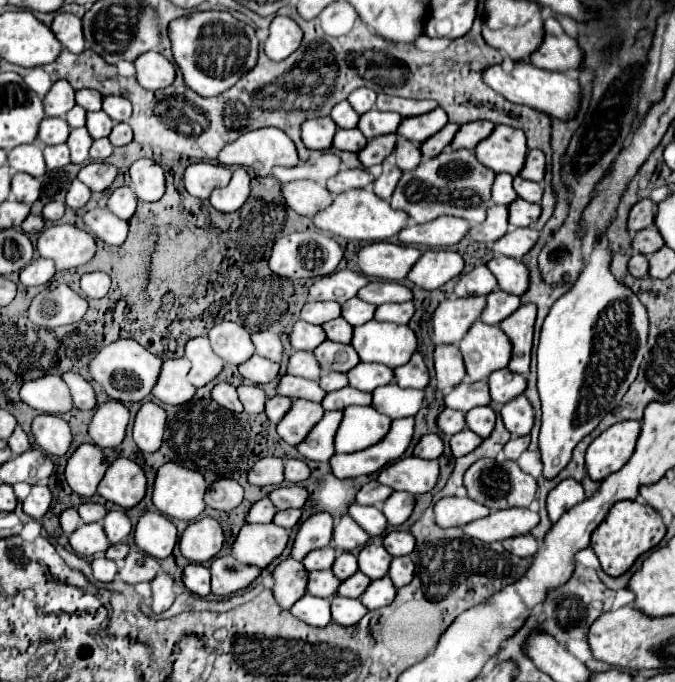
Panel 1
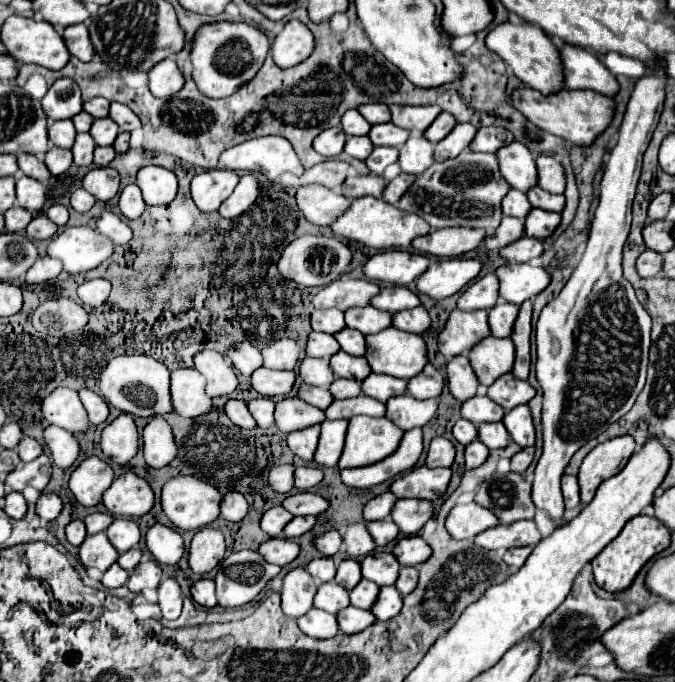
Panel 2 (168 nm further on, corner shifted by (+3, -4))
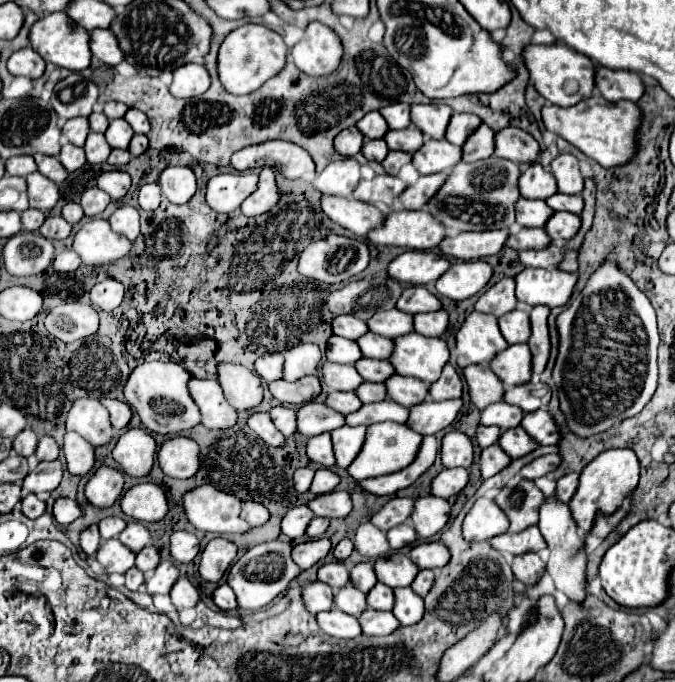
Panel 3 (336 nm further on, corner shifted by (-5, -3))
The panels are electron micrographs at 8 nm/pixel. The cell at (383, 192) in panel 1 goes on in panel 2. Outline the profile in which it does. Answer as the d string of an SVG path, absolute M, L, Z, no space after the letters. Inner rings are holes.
M401 173L401 175L397 175L395 179L391 179L391 181L387 183L385 191L383 191L383 201L395 205L395 203L401 199L401 195L407 191L407 187L413 183L413 179L415 179L415 177L409 175L409 173Z

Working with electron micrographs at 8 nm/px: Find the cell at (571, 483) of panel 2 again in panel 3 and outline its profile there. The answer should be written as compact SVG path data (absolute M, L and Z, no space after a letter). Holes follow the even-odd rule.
M567 474L563 478L557 480L557 488L555 488L555 498L561 502L569 502L577 490L579 484L579 474Z

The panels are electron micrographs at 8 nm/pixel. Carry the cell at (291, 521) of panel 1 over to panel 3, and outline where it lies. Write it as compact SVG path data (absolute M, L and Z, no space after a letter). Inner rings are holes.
M313 518L309 528L307 528L307 536L309 538L319 538L319 536L323 536L327 532L327 528L329 528L329 520L327 518Z

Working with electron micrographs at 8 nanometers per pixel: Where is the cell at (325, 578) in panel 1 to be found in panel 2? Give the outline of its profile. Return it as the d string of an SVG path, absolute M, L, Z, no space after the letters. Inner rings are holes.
M335 581L329 583L321 583L317 587L317 595L315 595L315 603L317 609L329 611L329 613L337 613L341 609L345 609L349 605L349 591L341 585L337 585Z

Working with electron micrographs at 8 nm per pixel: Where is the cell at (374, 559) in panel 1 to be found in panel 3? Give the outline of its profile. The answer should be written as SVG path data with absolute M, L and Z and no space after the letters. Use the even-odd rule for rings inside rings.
M401 552L383 556L375 562L375 574L377 578L391 586L391 588L401 588L401 586L411 586L413 578L417 576L419 568Z

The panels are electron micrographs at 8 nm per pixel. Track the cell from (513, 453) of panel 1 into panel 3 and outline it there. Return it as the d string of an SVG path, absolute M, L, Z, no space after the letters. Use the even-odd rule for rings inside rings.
M559 454L541 456L541 458L533 460L531 464L527 464L527 466L521 470L521 478L525 478L525 480L537 480L537 478L553 472L559 464L561 464L561 456L559 456Z

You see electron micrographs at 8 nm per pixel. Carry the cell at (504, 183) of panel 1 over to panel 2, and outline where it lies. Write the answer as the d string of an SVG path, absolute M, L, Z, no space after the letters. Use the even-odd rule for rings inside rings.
M509 189L509 193L503 199L503 213L511 217L523 219L531 209L531 203L527 201L527 195L517 189Z

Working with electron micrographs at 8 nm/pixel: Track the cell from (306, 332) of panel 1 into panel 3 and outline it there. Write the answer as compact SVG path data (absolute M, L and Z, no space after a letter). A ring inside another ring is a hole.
M331 336L329 338L329 348L327 348L327 360L337 362L337 364L355 364L359 358L363 358L357 342L341 338L341 336Z

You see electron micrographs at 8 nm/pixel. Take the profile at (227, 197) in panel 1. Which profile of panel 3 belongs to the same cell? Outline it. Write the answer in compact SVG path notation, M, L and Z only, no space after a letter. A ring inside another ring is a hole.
M263 168L259 174L259 188L253 192L241 206L245 216L261 216L277 206L281 200L281 192L275 182L275 172L271 168Z

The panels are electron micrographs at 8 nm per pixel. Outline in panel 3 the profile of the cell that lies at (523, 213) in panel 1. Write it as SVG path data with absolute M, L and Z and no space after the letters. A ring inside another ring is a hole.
M555 212L549 222L545 224L547 234L551 236L551 240L559 242L559 240L571 240L577 230L581 228L581 218L569 212Z

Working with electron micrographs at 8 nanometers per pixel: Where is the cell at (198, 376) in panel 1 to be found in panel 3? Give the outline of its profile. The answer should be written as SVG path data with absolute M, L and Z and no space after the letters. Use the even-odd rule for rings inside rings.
M219 364L219 384L229 404L237 410L249 410L261 404L261 378L239 364Z

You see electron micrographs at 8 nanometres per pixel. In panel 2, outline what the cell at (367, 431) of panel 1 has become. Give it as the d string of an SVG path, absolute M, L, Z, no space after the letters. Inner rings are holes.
M355 415L349 419L339 469L363 467L385 459L397 449L401 437L403 431L387 417Z

